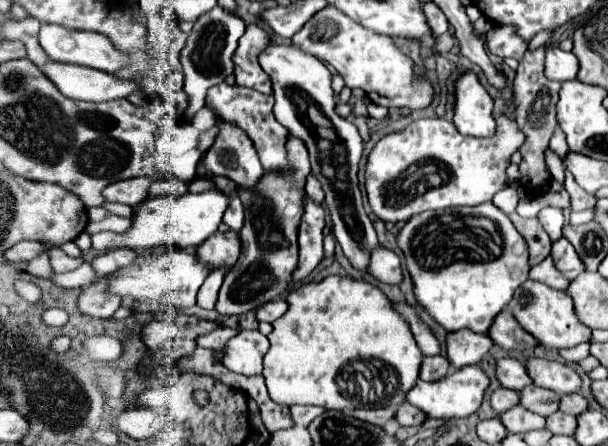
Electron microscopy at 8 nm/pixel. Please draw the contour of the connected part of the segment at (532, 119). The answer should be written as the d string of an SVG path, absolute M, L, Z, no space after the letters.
M544 47L536 49L536 51L526 51L524 59L520 61L520 67L516 71L516 79L514 79L514 121L520 125L520 131L526 133L526 141L520 147L522 153L522 163L520 163L520 173L522 173L522 183L524 187L528 187L530 191L538 193L540 187L552 179L546 163L544 163L544 151L548 149L548 141L554 133L554 127L558 125L556 121L556 103L558 103L558 91L560 91L560 83L558 81L550 81L544 75Z

